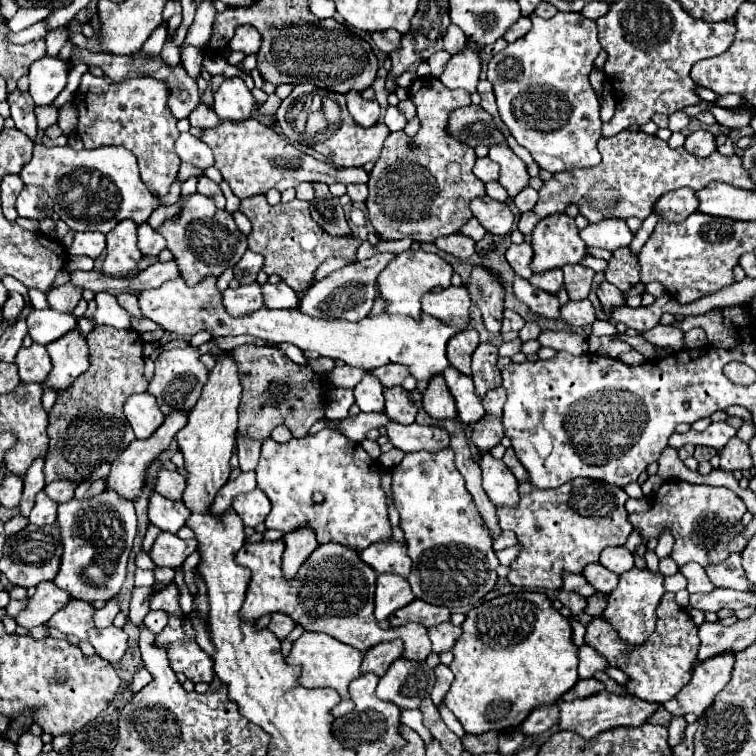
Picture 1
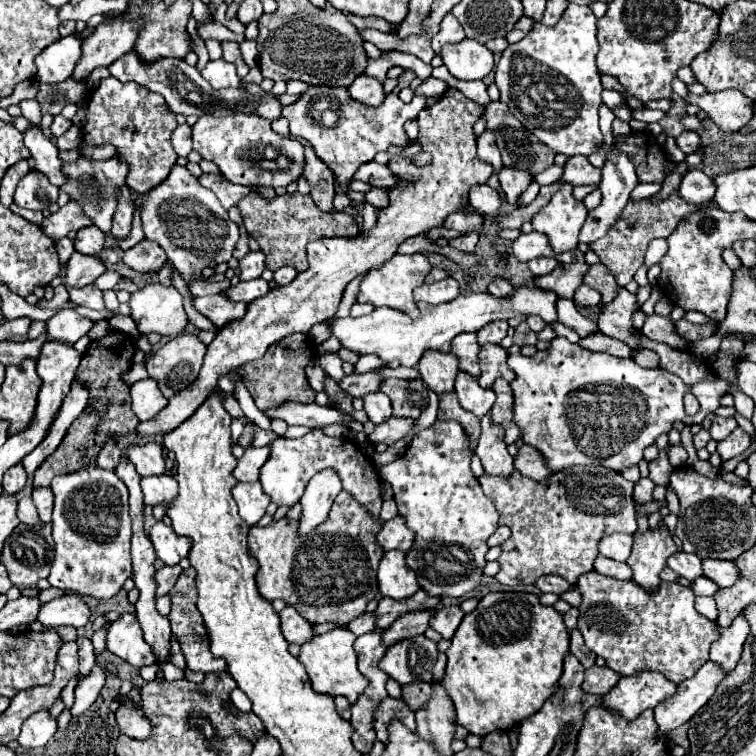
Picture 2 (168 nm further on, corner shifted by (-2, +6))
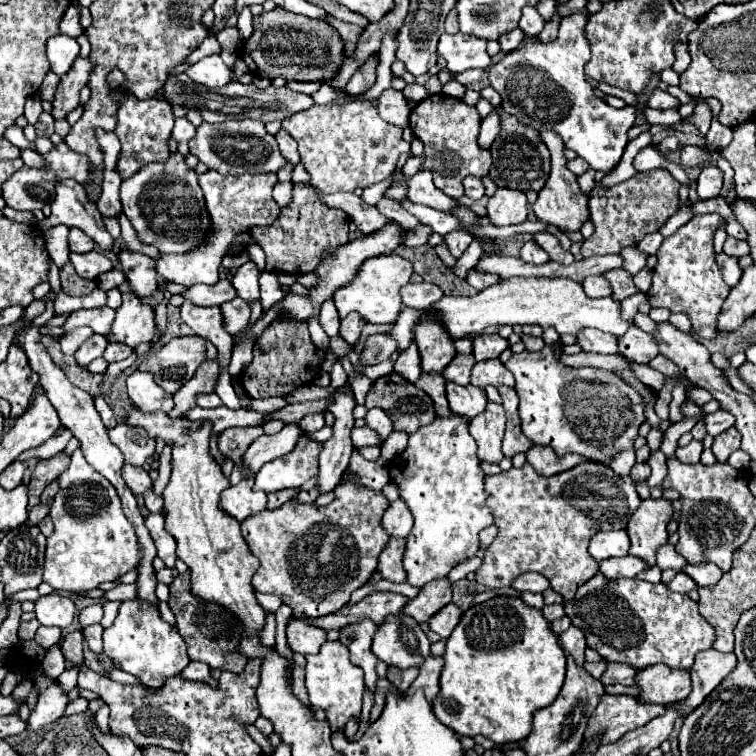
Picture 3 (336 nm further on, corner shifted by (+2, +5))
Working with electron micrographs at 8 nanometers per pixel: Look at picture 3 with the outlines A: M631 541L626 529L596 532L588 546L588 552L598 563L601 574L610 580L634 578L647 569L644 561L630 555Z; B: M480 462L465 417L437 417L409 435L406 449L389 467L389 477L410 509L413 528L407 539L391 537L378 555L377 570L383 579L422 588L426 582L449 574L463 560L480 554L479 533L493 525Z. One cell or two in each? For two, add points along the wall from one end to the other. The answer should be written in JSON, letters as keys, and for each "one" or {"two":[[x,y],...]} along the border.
{"A":{"two":[[629,553],[621,556],[607,557],[598,564]]},"B":{"two":[[407,539],[402,557],[406,581]]}}

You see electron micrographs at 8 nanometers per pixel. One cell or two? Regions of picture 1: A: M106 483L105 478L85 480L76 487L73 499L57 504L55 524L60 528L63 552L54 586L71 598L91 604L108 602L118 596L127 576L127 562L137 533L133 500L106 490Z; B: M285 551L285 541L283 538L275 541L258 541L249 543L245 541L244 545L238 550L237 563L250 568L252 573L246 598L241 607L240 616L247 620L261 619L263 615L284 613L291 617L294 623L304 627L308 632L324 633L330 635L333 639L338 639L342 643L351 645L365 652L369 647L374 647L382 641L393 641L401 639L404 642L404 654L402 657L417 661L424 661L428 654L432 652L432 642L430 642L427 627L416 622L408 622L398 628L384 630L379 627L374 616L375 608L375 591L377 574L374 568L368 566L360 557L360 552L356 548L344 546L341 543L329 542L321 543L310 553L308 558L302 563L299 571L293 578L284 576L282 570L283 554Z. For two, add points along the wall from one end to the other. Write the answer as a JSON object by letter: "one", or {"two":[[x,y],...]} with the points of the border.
{"A":{"two":[[105,490],[93,494],[89,498],[75,498]]},"B":"one"}

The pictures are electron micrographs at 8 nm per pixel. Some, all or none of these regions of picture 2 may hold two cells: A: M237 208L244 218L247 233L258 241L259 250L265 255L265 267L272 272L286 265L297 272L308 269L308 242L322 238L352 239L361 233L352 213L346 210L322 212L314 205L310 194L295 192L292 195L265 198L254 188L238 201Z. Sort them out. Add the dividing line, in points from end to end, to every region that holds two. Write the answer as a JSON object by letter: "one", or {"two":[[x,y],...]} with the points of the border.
{"A":"one"}

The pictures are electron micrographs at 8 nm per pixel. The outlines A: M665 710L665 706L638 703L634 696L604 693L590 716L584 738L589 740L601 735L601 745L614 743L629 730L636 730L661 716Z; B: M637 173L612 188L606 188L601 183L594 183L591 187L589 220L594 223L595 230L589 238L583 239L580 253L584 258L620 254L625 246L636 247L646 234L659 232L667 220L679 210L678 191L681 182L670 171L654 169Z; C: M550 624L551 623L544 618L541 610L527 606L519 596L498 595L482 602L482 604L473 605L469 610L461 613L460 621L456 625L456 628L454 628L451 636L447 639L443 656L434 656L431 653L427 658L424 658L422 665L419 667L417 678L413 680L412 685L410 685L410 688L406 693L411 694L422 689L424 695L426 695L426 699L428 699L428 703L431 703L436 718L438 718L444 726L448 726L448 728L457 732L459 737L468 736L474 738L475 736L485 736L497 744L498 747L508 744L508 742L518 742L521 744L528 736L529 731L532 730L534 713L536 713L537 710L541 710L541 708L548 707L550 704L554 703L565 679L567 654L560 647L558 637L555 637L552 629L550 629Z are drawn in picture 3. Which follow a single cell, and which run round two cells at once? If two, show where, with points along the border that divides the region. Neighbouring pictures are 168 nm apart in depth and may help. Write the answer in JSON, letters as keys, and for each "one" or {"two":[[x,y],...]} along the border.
{"A":"one","B":"one","C":{"two":[[443,656],[444,663],[438,678],[439,690],[431,703]]}}

